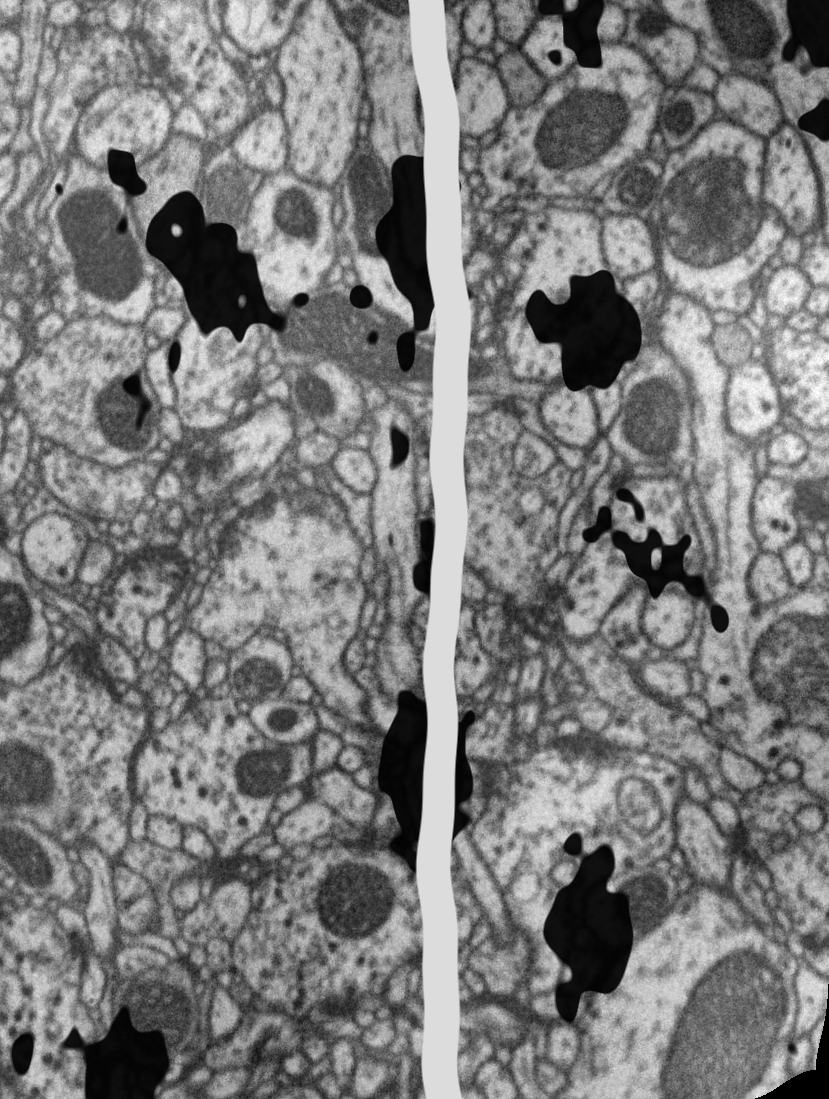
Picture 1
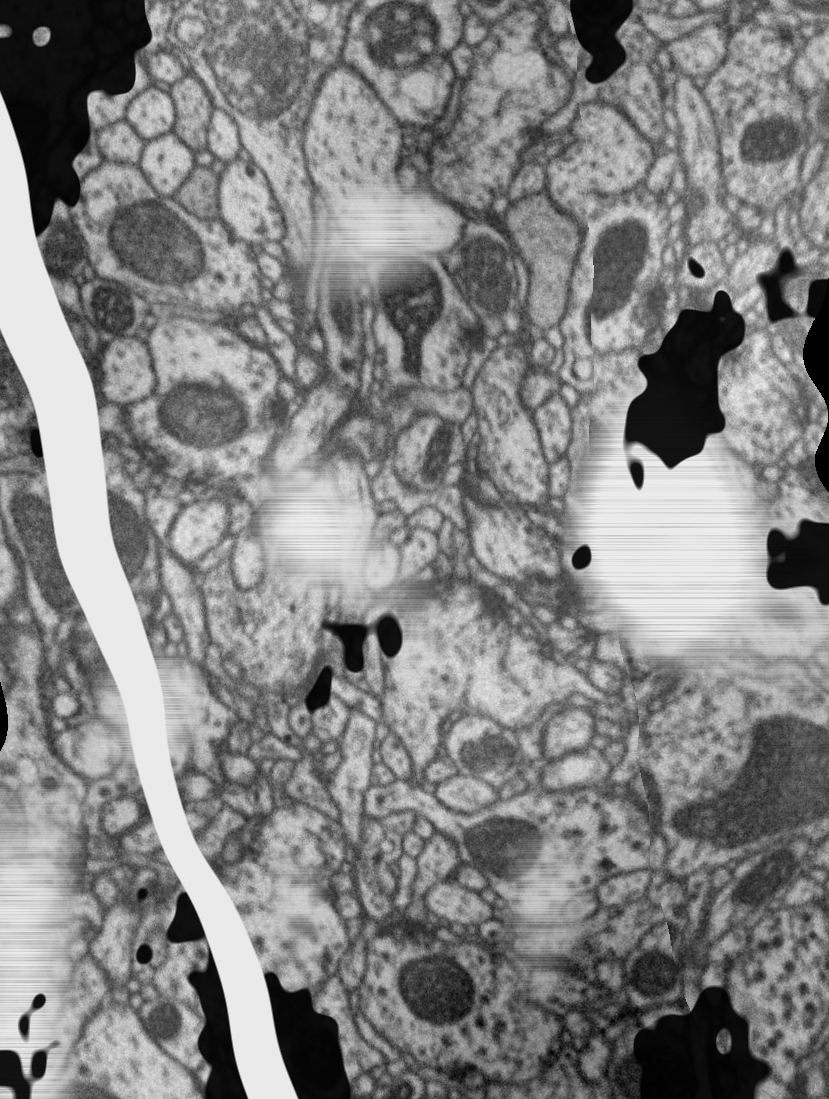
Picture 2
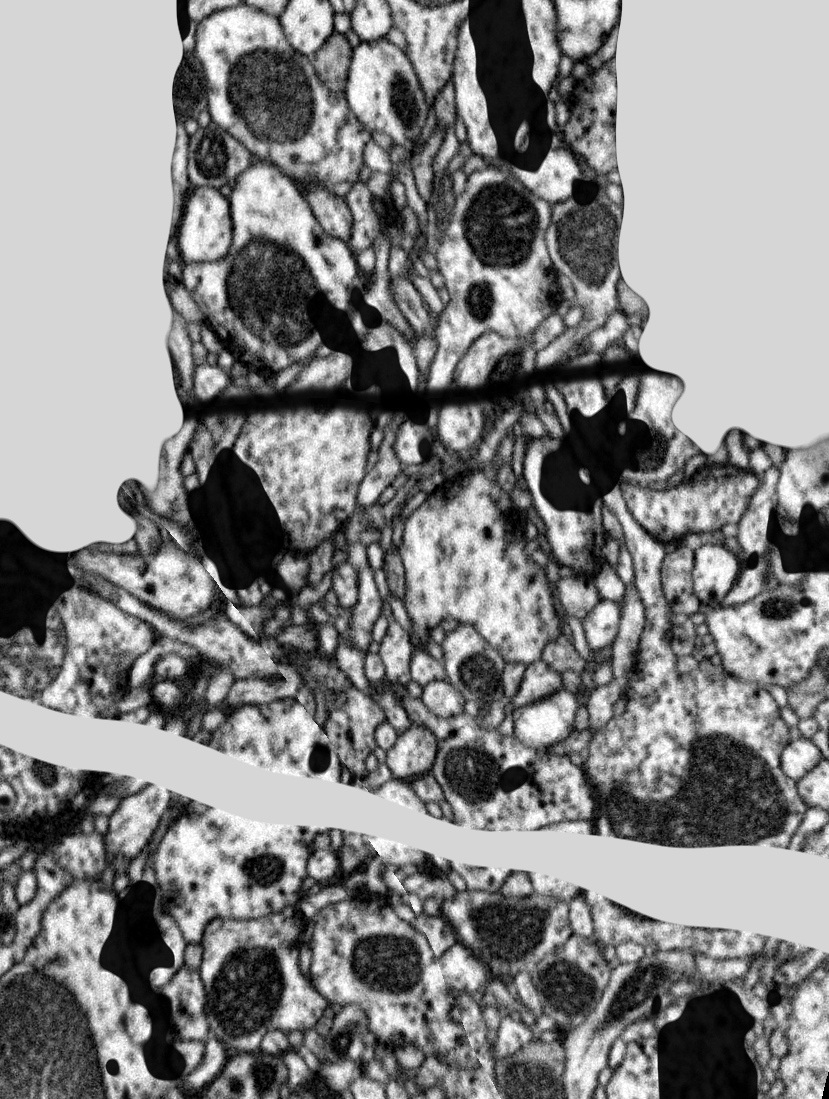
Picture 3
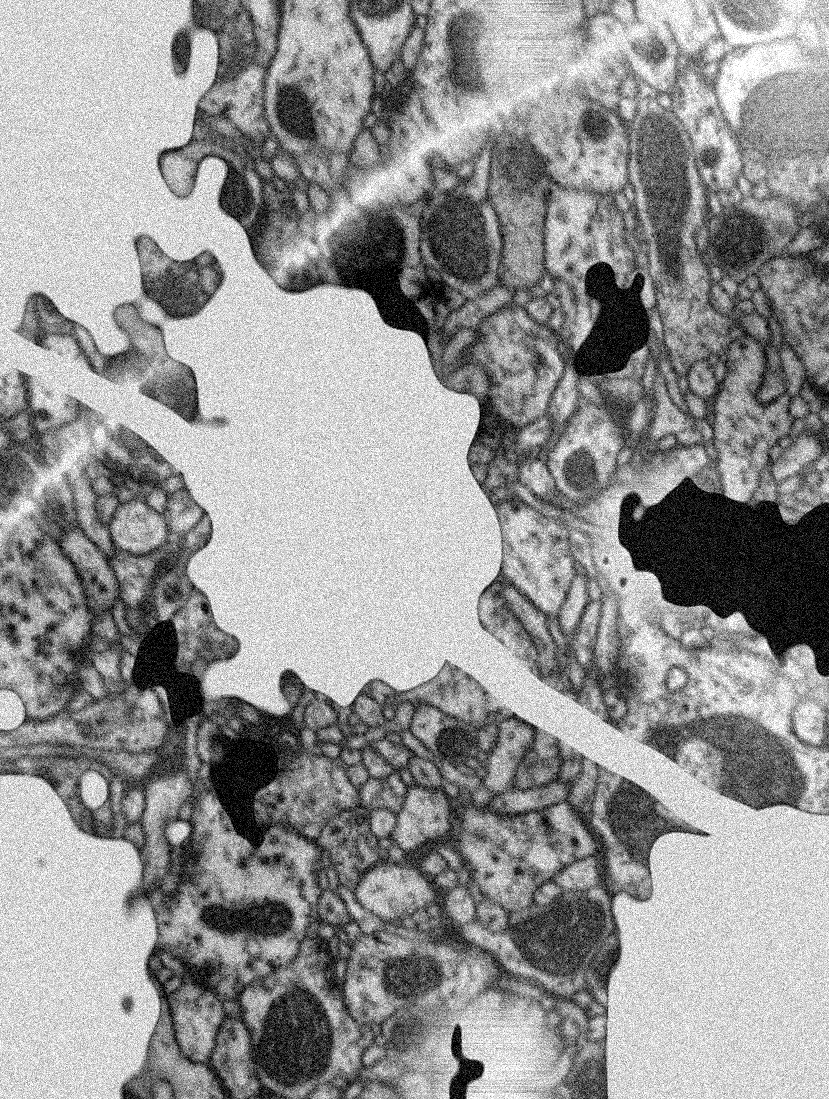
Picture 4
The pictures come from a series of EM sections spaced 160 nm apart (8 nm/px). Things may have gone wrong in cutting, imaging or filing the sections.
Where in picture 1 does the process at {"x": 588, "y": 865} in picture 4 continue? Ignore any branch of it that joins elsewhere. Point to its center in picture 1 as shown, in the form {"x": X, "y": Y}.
{"x": 161, "y": 831}

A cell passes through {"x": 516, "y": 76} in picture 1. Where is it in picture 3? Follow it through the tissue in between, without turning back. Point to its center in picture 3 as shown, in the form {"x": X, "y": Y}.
{"x": 332, "y": 61}

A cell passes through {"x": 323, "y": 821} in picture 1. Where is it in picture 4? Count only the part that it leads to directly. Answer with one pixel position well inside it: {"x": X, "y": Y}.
{"x": 392, "y": 892}

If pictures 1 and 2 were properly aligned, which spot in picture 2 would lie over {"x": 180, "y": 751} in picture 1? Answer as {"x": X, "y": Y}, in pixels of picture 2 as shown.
{"x": 609, "y": 812}

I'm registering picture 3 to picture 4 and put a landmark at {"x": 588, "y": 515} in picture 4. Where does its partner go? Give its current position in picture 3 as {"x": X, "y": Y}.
{"x": 633, "y": 506}

